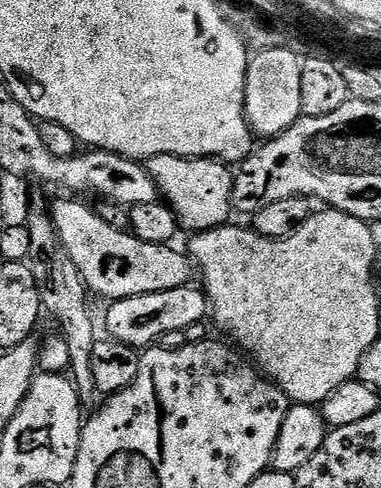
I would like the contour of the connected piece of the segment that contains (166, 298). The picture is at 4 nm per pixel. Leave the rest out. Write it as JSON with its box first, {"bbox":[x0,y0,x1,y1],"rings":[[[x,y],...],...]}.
{"bbox":[106,284,209,350],"rings":[[[187,284],[164,292],[113,301],[106,314],[107,335],[135,350],[142,350],[157,343],[162,335],[174,336],[176,332],[196,325],[209,315],[209,298],[203,289],[192,287]]]}

